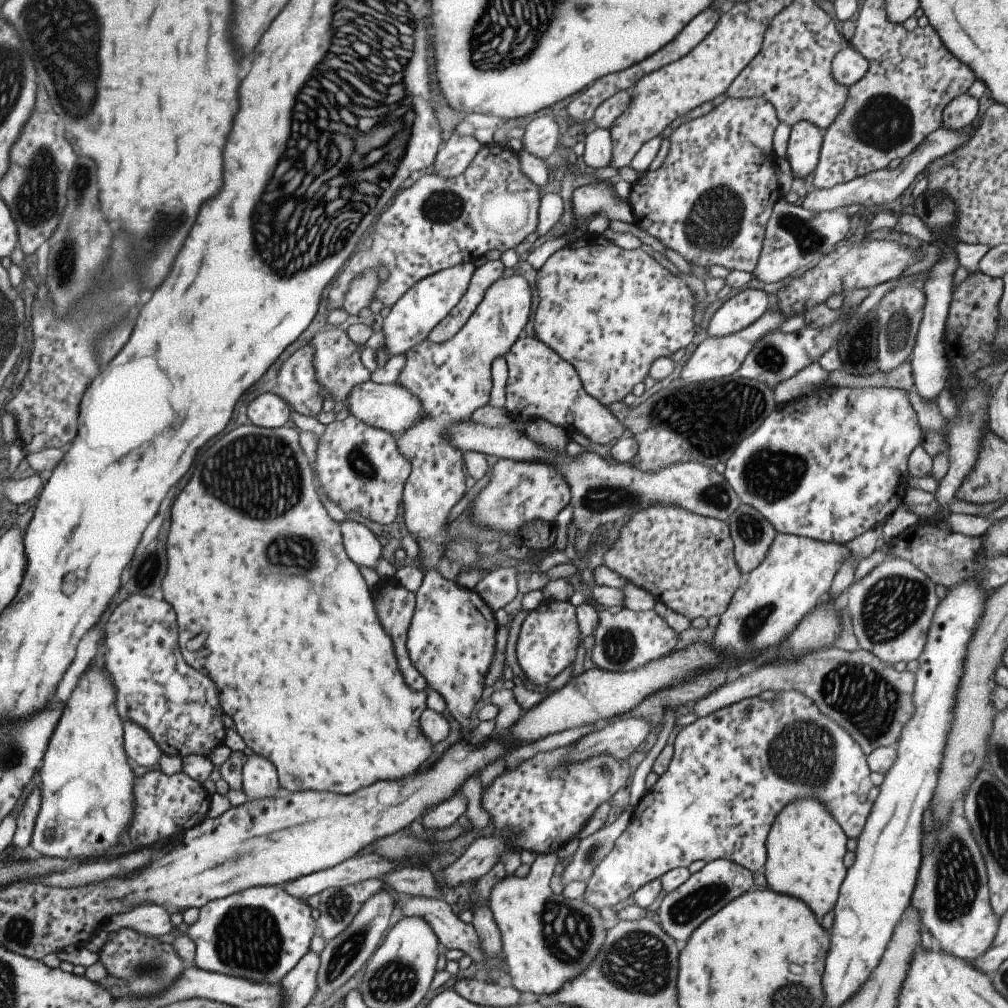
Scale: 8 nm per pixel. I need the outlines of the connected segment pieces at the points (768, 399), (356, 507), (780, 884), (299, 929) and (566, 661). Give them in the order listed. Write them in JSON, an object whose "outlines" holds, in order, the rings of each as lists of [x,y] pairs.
{"outlines":[[[[735,371],[729,376],[701,382],[701,384],[679,386],[677,390],[661,389],[659,392],[656,392],[656,394],[651,394],[651,396],[647,397],[646,400],[638,404],[638,406],[632,408],[629,406],[623,406],[623,410],[625,410],[625,412],[623,412],[623,414],[619,414],[619,420],[621,420],[620,423],[622,424],[623,428],[627,429],[627,432],[631,434],[637,443],[637,452],[630,460],[630,464],[633,465],[638,471],[641,471],[642,473],[648,473],[650,470],[658,471],[659,469],[669,465],[688,462],[701,463],[707,468],[713,469],[717,462],[724,463],[729,458],[729,456],[731,456],[731,453],[737,444],[739,444],[739,442],[741,442],[746,436],[749,436],[750,433],[754,431],[754,429],[759,428],[759,426],[761,426],[762,420],[765,420],[765,417],[769,416],[774,408],[775,404],[772,387],[754,380],[743,378],[737,371]]],[[[349,416],[326,424],[316,443],[313,468],[327,498],[343,512],[355,512],[377,524],[391,524],[410,471],[409,461],[399,454],[394,438]]],[[[801,797],[789,801],[774,816],[764,842],[766,883],[773,892],[801,899],[820,921],[833,908],[837,890],[846,875],[842,861],[845,842],[845,833],[819,799]]],[[[276,885],[249,887],[200,906],[195,922],[183,926],[182,930],[193,941],[193,962],[197,968],[252,981],[279,983],[285,973],[309,951],[309,940],[317,930],[317,924],[309,911],[306,902],[293,898],[284,888]]],[[[543,599],[523,620],[515,642],[515,656],[528,684],[539,686],[555,678],[561,670],[573,665],[580,640],[574,606],[569,601]]]]}

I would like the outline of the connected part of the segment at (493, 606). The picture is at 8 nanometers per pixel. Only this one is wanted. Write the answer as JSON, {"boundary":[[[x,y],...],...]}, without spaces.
{"boundary":[[[514,567],[496,568],[474,586],[474,591],[494,613],[501,610],[505,604],[509,604],[518,593],[516,576]]]}

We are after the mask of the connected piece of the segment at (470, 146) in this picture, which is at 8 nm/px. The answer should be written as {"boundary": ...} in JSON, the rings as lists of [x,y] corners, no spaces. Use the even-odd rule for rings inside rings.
{"boundary":[[[451,135],[436,152],[433,172],[443,178],[461,174],[480,148],[481,145],[470,135]]]}

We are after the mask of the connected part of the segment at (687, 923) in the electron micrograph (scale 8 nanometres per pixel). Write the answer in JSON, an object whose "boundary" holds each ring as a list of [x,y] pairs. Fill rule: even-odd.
{"boundary":[[[715,859],[706,863],[699,871],[690,874],[678,887],[665,893],[656,910],[659,926],[674,941],[686,942],[693,930],[704,920],[753,886],[751,875],[746,868],[727,859]]]}

